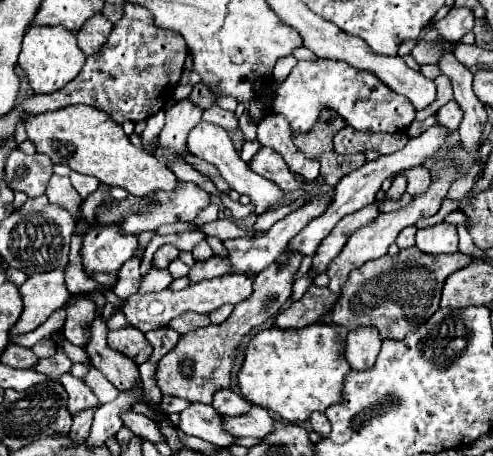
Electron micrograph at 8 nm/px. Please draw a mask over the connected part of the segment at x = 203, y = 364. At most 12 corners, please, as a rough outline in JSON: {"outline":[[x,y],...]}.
{"outline":[[302,256],[260,272],[220,326],[180,336],[156,366],[162,396],[212,404],[242,338],[292,294]]}

